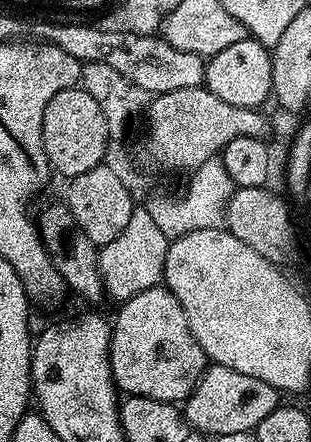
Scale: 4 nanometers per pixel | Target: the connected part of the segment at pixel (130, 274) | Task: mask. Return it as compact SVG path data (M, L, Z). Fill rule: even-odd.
M142 206L135 207L130 223L119 238L99 249L98 268L107 295L118 299L118 302L125 302L144 290L157 287L163 281L169 243L150 213Z

